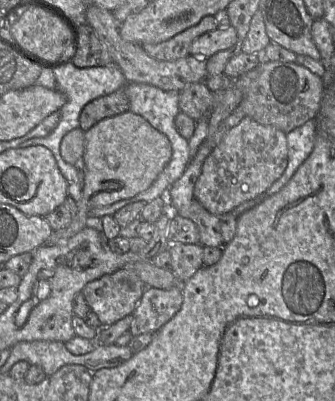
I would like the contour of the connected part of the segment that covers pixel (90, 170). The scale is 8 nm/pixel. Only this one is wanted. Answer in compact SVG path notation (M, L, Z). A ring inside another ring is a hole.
M126 111L104 118L85 131L82 196L69 226L53 230L44 243L48 246L65 244L68 239L87 227L89 211L130 198L148 189L172 157L168 137L155 129L145 118Z

